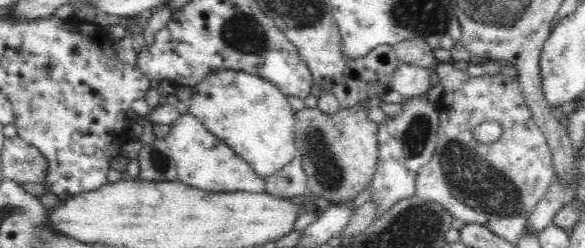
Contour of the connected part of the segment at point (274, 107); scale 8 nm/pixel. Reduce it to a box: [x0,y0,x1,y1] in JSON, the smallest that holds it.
[186,71,298,180]

